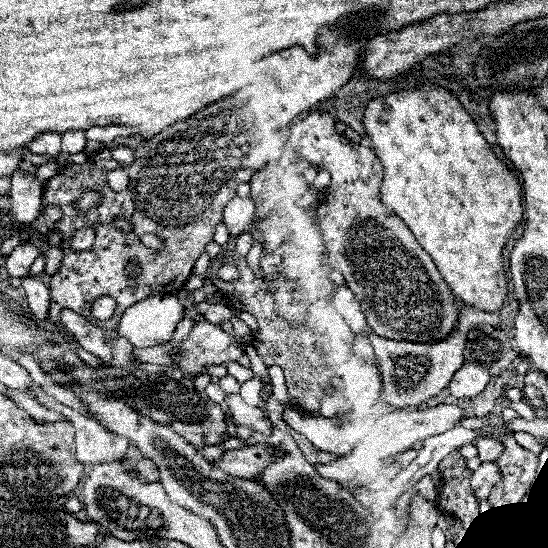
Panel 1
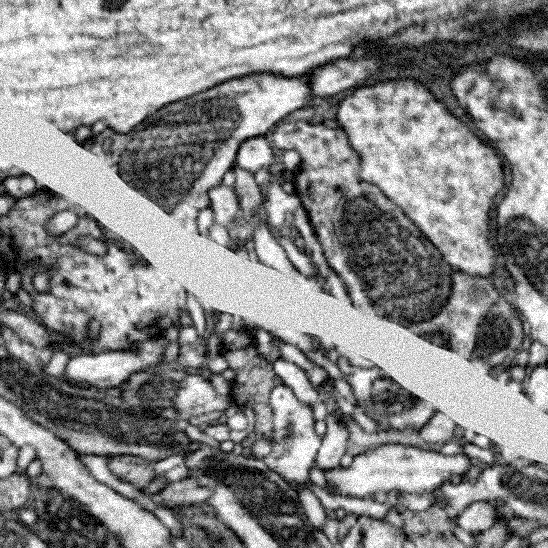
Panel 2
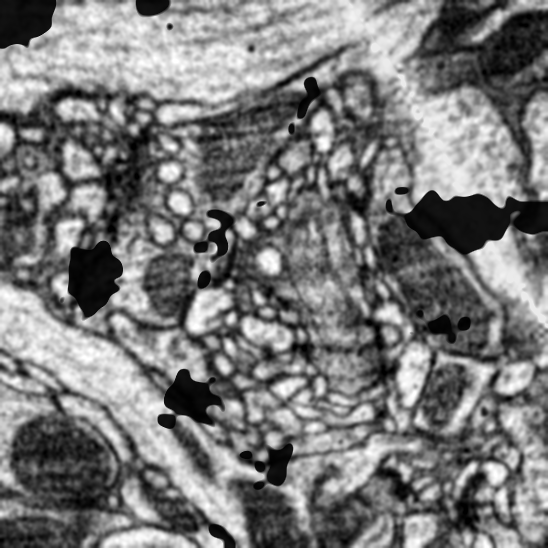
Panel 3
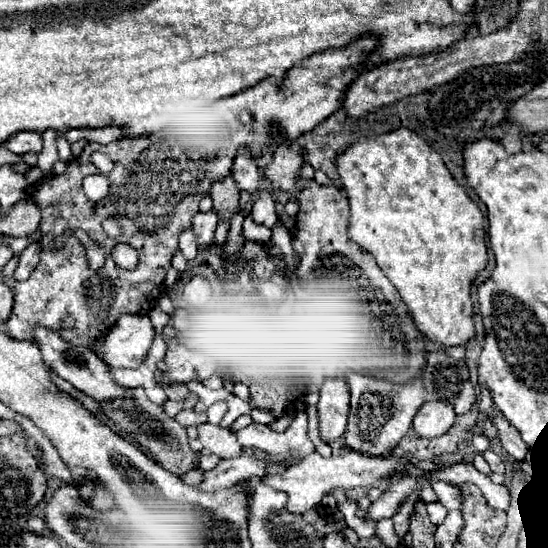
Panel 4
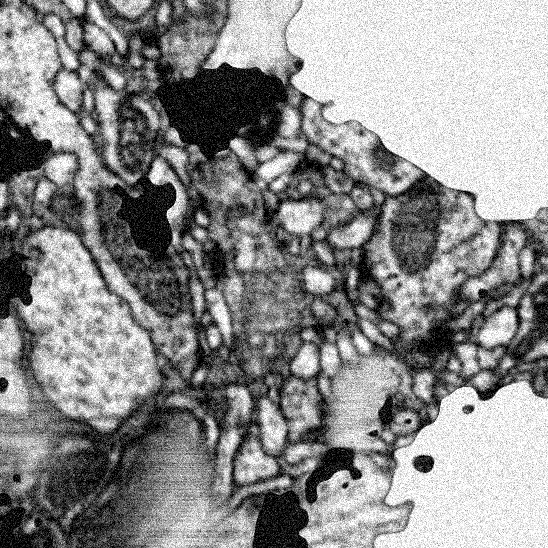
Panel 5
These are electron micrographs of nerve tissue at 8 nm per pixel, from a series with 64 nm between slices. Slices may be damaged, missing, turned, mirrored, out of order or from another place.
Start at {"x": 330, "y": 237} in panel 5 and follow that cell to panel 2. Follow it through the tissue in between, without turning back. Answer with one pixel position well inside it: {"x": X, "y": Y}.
{"x": 108, "y": 370}

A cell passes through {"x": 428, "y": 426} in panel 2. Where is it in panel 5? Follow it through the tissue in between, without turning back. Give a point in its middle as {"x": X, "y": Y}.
{"x": 59, "y": 166}

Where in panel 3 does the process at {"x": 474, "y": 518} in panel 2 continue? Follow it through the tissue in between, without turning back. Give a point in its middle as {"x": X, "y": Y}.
{"x": 504, "y": 452}

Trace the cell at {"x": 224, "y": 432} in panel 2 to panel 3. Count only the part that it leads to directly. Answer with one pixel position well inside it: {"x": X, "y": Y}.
{"x": 286, "y": 421}

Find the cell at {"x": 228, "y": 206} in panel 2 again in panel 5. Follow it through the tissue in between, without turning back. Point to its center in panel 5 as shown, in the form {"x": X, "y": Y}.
{"x": 305, "y": 365}

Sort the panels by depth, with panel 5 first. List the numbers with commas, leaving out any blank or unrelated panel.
5, 3, 4, 1, 2

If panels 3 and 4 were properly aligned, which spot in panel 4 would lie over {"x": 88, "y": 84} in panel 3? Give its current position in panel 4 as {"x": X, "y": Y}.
{"x": 40, "y": 116}

